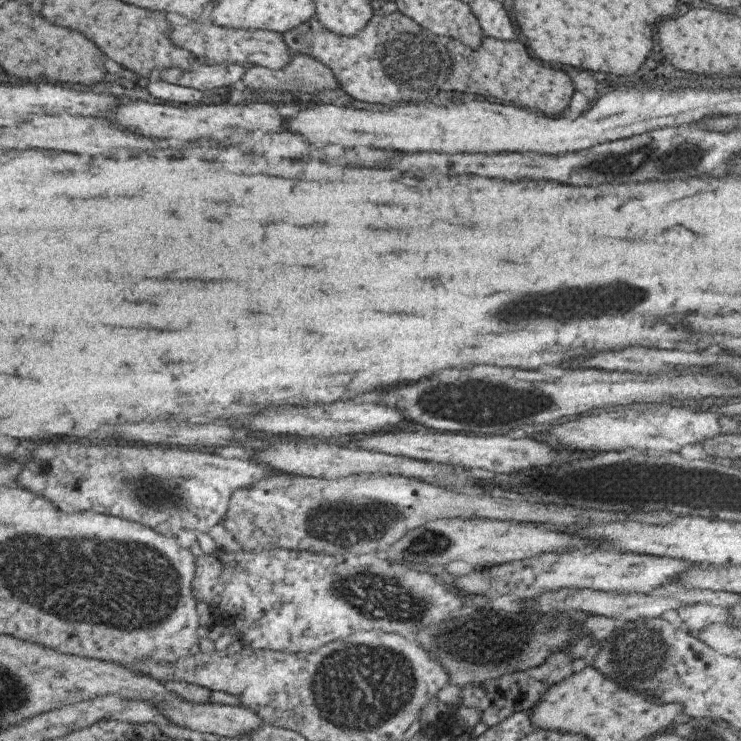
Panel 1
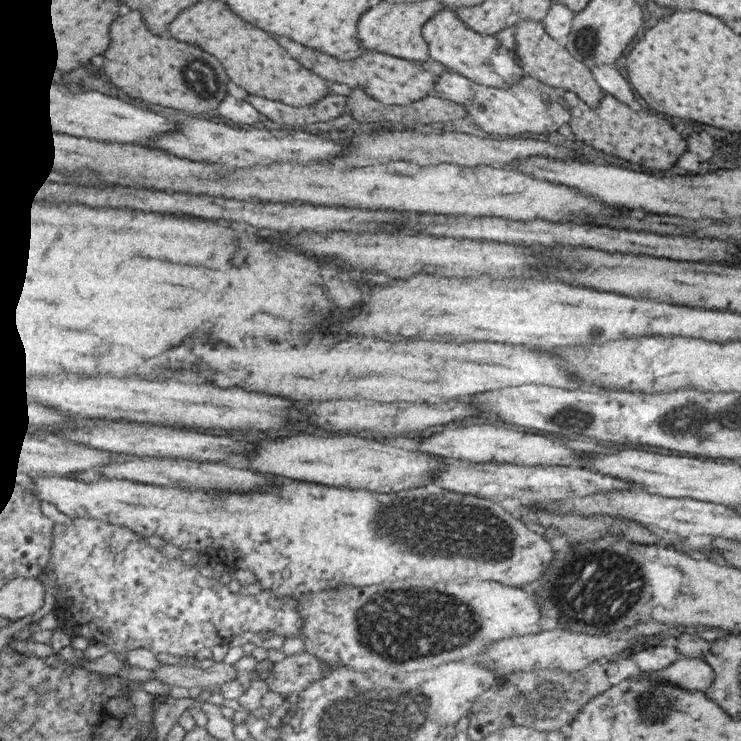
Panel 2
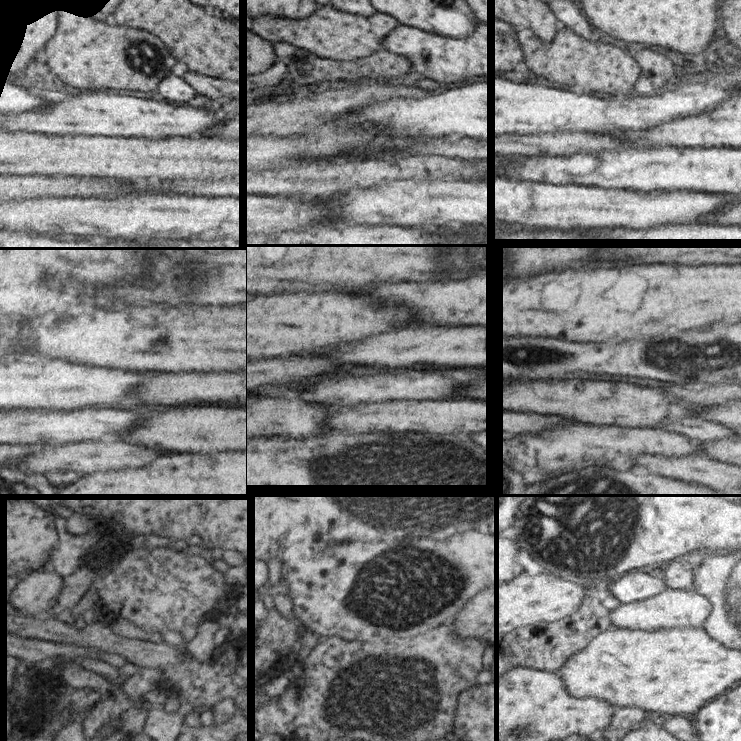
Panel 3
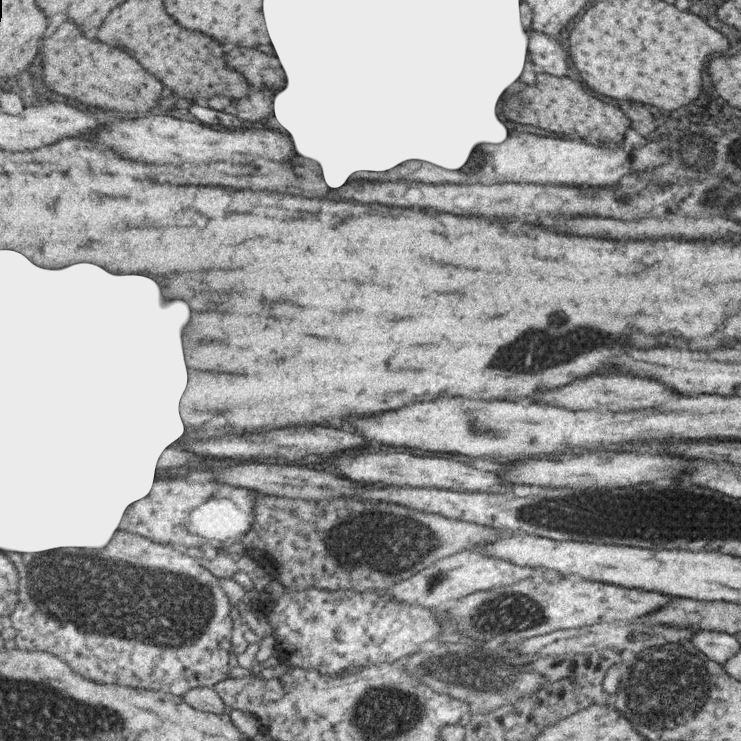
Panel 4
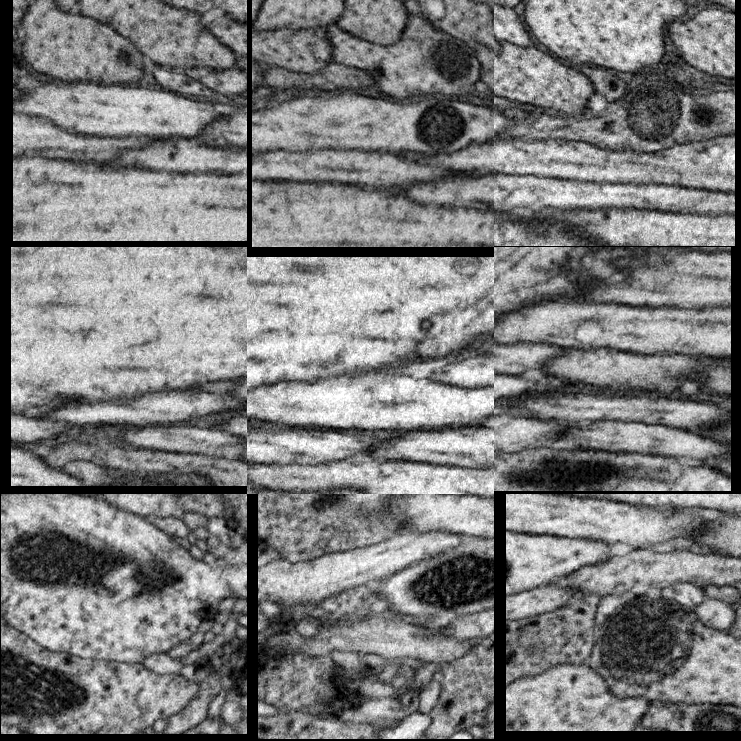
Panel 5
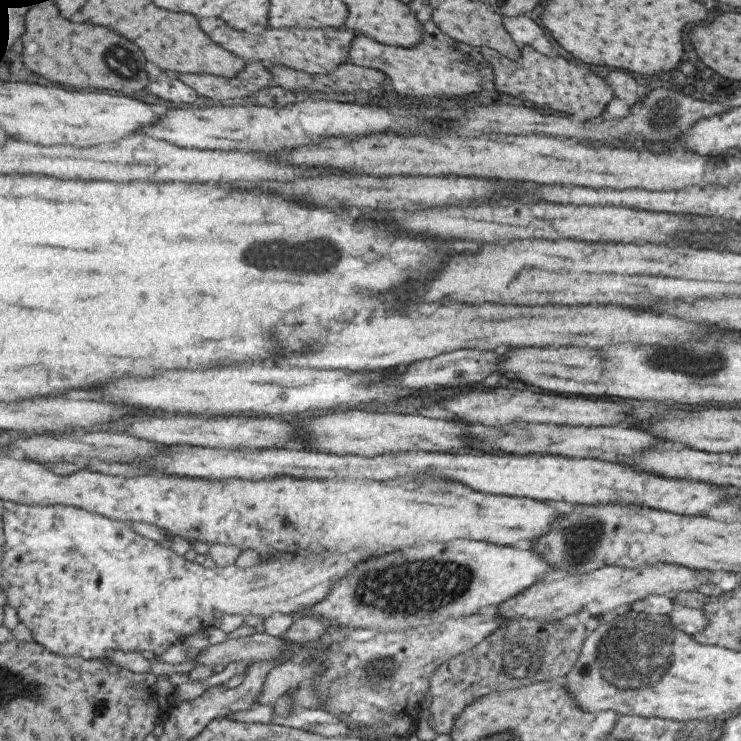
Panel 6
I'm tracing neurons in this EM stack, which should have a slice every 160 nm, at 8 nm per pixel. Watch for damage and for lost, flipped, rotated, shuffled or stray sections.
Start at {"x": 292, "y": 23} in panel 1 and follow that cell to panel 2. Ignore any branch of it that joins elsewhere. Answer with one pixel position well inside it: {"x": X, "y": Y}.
{"x": 395, "y": 29}

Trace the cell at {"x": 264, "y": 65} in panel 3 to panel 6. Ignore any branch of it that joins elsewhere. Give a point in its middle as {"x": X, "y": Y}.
{"x": 177, "y": 42}

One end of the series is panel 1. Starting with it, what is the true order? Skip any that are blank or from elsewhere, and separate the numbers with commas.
1, 4, 5, 6, 2, 3

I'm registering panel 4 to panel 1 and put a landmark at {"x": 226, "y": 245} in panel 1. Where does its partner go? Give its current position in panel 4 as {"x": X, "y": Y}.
{"x": 264, "y": 271}

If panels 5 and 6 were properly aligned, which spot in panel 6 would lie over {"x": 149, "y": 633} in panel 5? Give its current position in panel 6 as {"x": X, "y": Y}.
{"x": 149, "y": 640}

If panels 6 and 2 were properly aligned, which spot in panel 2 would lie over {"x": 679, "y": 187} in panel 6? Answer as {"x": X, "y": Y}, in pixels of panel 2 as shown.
{"x": 735, "y": 243}

